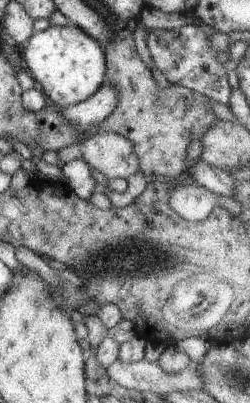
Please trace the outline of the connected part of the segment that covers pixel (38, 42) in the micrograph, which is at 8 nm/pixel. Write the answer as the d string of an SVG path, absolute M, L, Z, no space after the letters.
M49 26L35 34L19 48L27 72L50 103L64 107L84 102L106 81L105 50L77 26Z

